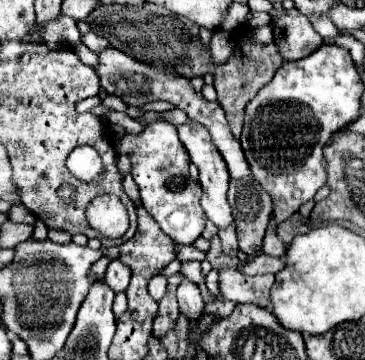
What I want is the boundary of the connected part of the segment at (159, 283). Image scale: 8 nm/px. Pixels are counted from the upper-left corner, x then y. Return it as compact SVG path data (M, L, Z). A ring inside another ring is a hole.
M160 274L160 276L154 276L150 282L148 282L148 292L154 300L160 300L164 294L166 294L166 280L168 276Z

